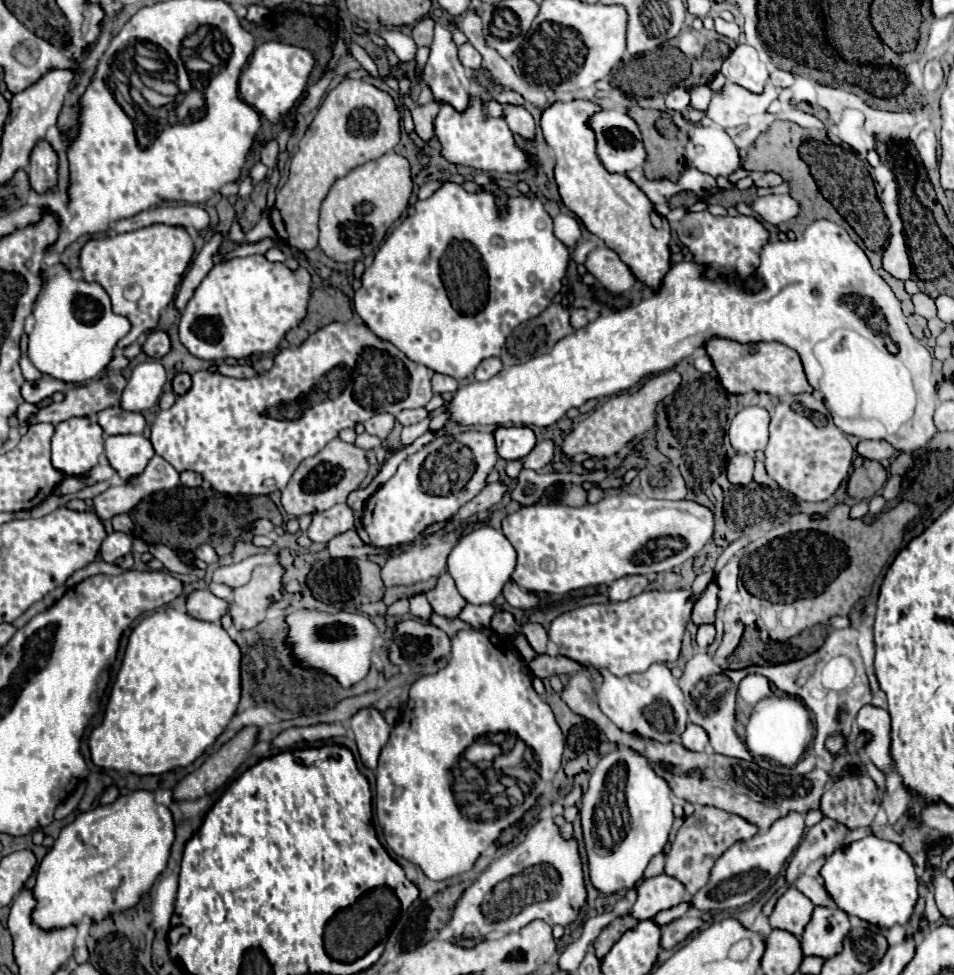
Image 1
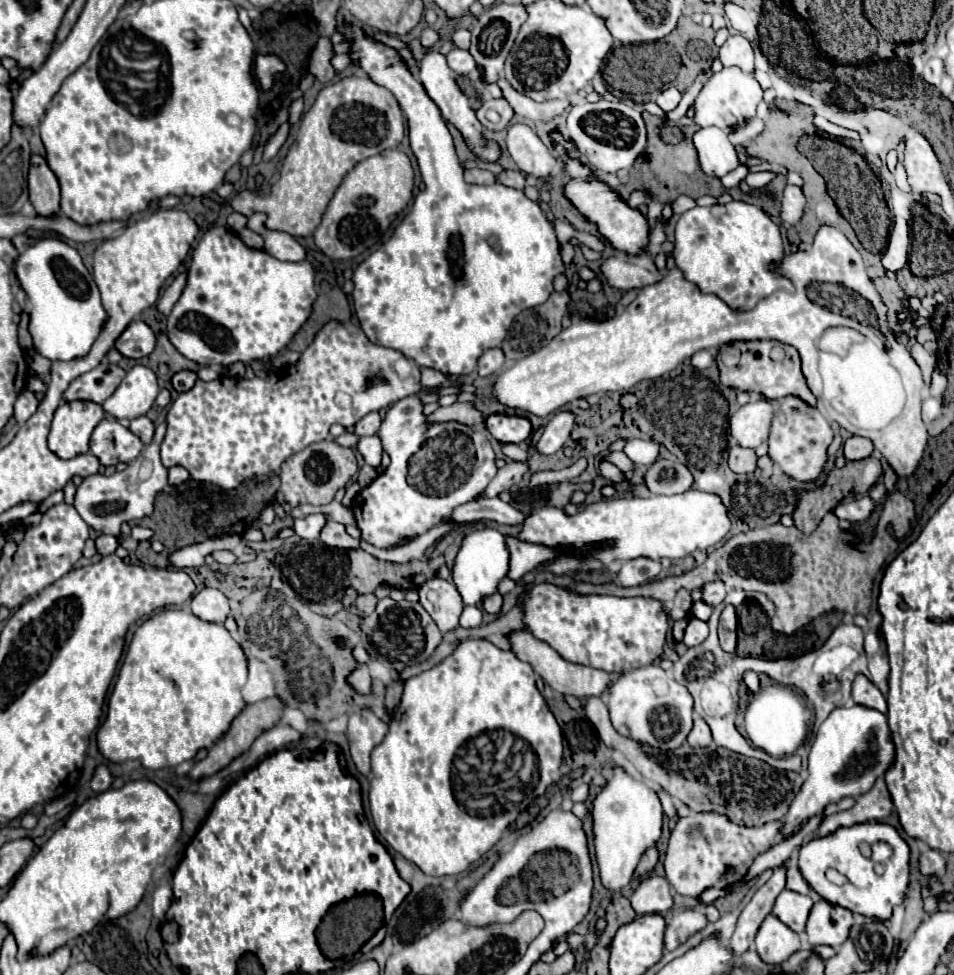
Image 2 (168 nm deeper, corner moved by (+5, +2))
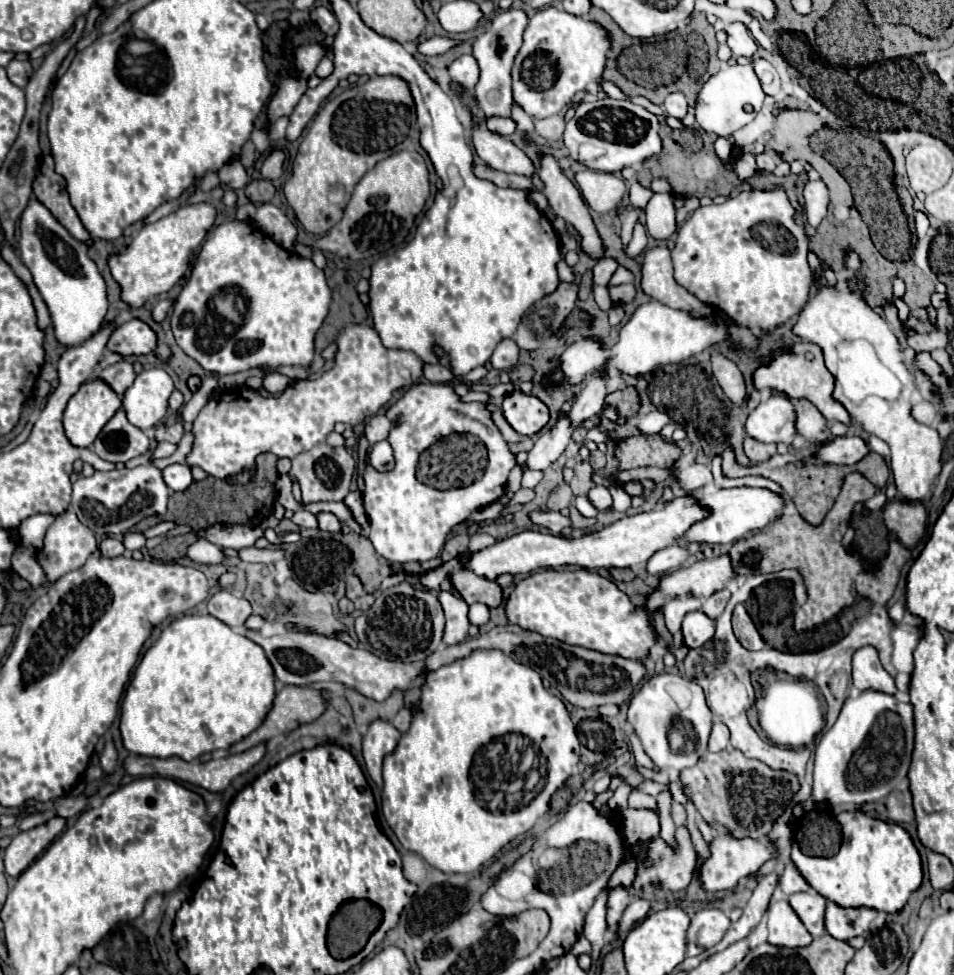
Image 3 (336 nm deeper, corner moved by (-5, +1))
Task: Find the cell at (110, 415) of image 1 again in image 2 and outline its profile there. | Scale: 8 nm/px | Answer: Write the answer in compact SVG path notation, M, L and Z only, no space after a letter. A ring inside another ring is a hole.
M138 416L138 418L128 422L128 430L134 432L144 444L148 444L152 440L152 434L154 434L154 424L146 416Z

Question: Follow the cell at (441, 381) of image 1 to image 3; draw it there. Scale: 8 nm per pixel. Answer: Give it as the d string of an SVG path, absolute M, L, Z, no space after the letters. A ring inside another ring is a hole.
M436 363L436 365L424 365L424 377L430 381L430 383L448 383L454 379L452 371L446 369L444 365Z

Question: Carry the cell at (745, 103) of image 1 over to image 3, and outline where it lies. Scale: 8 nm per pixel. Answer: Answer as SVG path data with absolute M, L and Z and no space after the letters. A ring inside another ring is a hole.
M750 63L724 65L716 75L708 77L702 91L698 93L698 99L694 105L694 117L704 131L726 137L738 131L740 127L748 125L756 117L756 113L764 103L764 97L766 93L762 91L760 81Z

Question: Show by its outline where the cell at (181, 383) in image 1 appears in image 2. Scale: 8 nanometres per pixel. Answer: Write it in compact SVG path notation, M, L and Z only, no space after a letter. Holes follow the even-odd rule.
M182 370L182 372L176 372L176 374L172 376L172 386L174 386L176 392L186 392L186 390L190 390L190 388L194 386L196 378L198 378L196 372Z

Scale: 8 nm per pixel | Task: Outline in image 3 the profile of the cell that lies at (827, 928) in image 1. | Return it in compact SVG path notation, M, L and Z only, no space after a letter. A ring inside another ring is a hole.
M832 901L826 905L826 929L836 939L848 941L856 935L864 935L870 929L878 911L868 907L840 907Z

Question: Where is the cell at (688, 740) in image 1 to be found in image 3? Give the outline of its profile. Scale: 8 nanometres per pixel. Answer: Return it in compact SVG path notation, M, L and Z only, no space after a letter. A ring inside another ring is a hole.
M714 721L712 735L710 735L710 751L722 751L730 743L730 731L722 721Z

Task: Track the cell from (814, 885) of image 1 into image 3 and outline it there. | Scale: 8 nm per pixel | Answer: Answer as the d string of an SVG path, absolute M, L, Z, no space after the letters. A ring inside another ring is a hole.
M792 863L780 871L778 887L784 891L784 895L792 895L798 891L810 891L810 885L802 879L802 875L798 873L798 869Z

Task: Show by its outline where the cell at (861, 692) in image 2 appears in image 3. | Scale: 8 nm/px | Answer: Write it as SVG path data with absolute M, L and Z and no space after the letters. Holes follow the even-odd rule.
M872 645L856 649L852 657L852 683L860 691L876 689L876 691L886 691L890 695L896 693L894 677L882 667L878 649Z

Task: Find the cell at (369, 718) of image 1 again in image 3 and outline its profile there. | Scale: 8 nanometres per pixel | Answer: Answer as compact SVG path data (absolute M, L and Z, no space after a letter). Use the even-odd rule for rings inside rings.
M374 721L368 727L368 733L364 735L364 761L366 761L366 769L368 775L372 777L372 781L382 789L382 761L388 753L392 753L398 745L400 739L400 731L388 723L388 721Z

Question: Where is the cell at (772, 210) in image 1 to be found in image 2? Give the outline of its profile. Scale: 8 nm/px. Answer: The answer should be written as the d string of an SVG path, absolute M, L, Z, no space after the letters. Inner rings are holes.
M786 186L782 192L782 202L780 202L780 220L784 224L798 224L802 218L806 198L798 186Z

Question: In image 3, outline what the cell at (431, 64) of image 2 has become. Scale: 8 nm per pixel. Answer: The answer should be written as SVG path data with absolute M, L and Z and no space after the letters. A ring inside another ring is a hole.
M474 127L472 137L474 137L476 153L492 169L516 173L516 175L526 175L526 177L532 177L536 173L536 167L526 157L526 153L522 149L518 149L506 137L494 135L492 131L480 131L478 127Z

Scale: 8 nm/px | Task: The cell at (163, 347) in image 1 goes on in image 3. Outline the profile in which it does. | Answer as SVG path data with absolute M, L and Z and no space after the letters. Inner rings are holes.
M128 319L126 323L118 325L106 343L106 349L118 355L146 355L154 351L154 347L156 333L140 319Z

